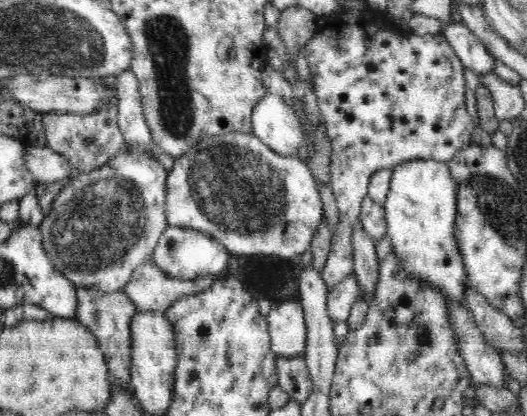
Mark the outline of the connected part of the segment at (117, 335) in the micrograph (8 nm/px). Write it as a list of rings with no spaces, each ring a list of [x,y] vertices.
[[[75,285],[75,292],[77,292],[78,306],[77,315],[74,316],[74,319],[81,322],[81,325],[87,327],[90,334],[97,339],[97,343],[99,343],[103,355],[105,355],[107,367],[109,367],[108,373],[115,377],[115,386],[127,388],[129,392],[133,392],[133,387],[131,387],[130,382],[132,359],[130,358],[131,332],[129,325],[131,319],[133,319],[133,315],[138,311],[136,305],[132,299],[129,299],[129,296],[123,289],[105,293],[97,291],[96,288]]]

